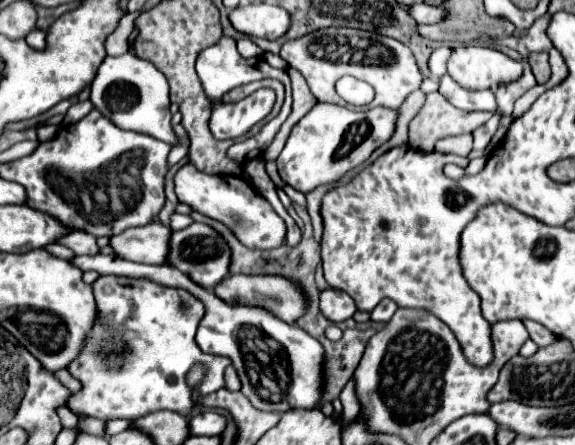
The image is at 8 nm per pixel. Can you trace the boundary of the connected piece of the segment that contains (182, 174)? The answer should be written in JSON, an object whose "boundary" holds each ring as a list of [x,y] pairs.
{"boundary":[[[188,162],[176,172],[174,182],[176,182],[178,202],[184,202],[194,212],[200,212],[212,220],[222,222],[248,248],[270,250],[270,248],[278,248],[284,242],[286,238],[284,220],[274,212],[270,202],[262,198],[256,192],[256,188],[250,186],[246,180],[236,176],[210,176],[210,174],[198,172],[194,164]]]}

